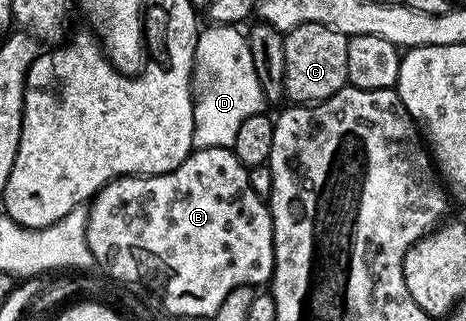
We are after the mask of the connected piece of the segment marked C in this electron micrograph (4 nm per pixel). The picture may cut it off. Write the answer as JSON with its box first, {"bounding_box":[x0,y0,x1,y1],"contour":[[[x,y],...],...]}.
{"bounding_box":[284,24,348,106],"contour":[[[305,24],[296,26],[284,36],[285,99],[306,106],[327,100],[341,88],[347,87],[348,38],[328,26]]]}

